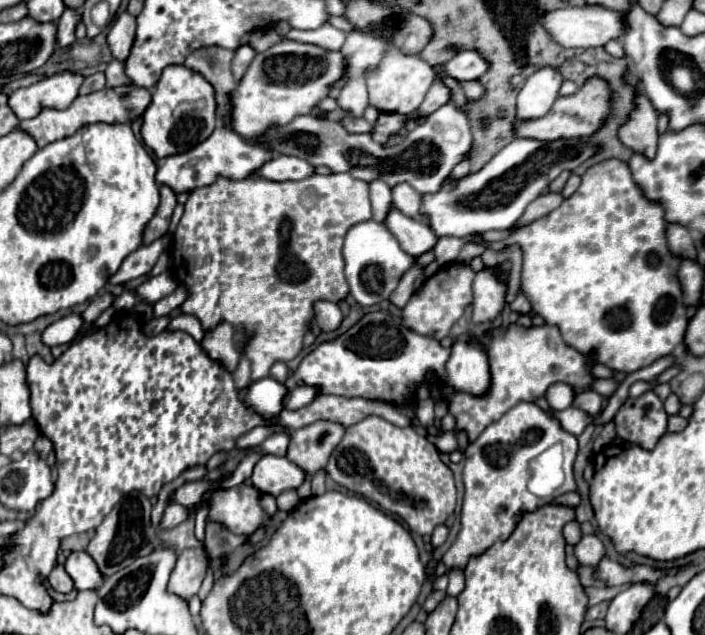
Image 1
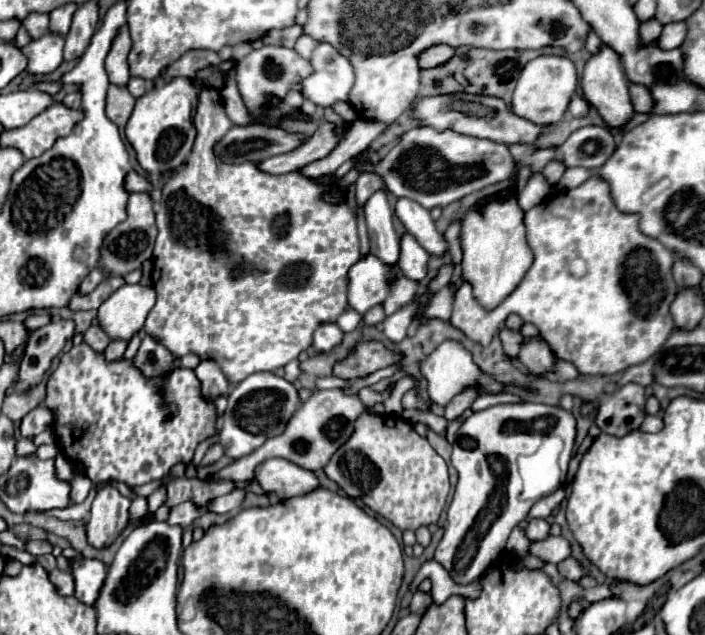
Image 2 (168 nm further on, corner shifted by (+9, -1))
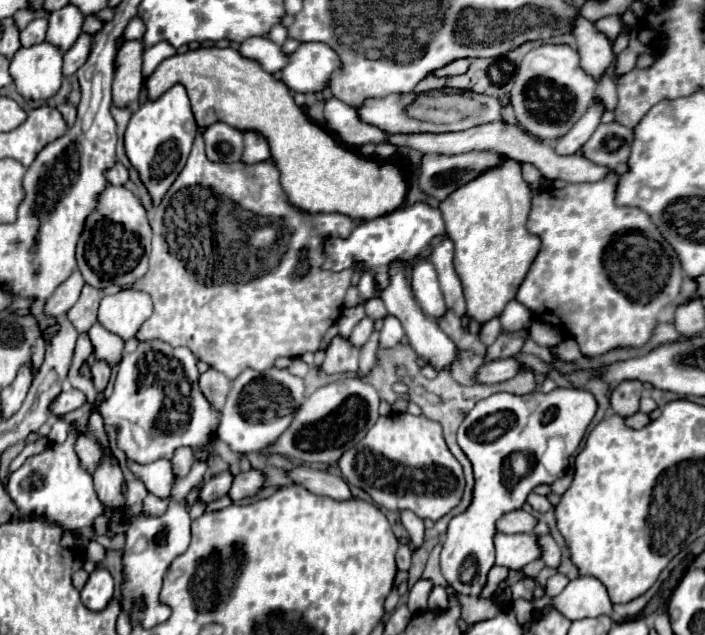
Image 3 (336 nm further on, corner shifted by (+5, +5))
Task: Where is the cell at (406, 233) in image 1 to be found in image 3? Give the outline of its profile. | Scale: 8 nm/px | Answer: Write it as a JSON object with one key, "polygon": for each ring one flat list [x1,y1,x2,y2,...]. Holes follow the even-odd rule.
{"polygon":[[420,258,414,264,414,268,410,272,410,280,412,280,412,290,418,298,418,304,424,310,424,314,428,314,430,318,442,316,446,310,446,304,444,304,442,290,438,284,438,274,428,258]]}

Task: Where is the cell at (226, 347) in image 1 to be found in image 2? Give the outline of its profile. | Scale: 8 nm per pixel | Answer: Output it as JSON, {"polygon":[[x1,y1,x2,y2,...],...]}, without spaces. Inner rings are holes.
{"polygon":[[212,360,200,362,200,366,194,370,194,374,200,380,202,398,214,400,214,398,226,396,230,392,230,384,216,362,212,362]]}

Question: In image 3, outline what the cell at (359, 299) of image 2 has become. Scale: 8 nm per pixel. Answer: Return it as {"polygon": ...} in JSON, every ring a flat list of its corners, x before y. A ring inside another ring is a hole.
{"polygon":[[374,296,374,298,366,300,366,302,364,302,364,310,366,310,366,314,368,314,370,318,374,318,374,320,384,318,384,316,388,314,386,308,384,308,384,302,380,300,380,296]]}

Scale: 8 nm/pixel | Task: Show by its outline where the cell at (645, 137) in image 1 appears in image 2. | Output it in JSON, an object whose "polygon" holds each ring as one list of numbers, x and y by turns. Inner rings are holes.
{"polygon":[[602,44,600,50,586,60,582,76,584,76,582,94,586,94,586,100,600,112,600,116,604,118,604,122,608,126,622,128,634,116,634,110,632,110,630,94,628,94,628,82,626,82,626,76,622,72,620,56,610,46]]}

